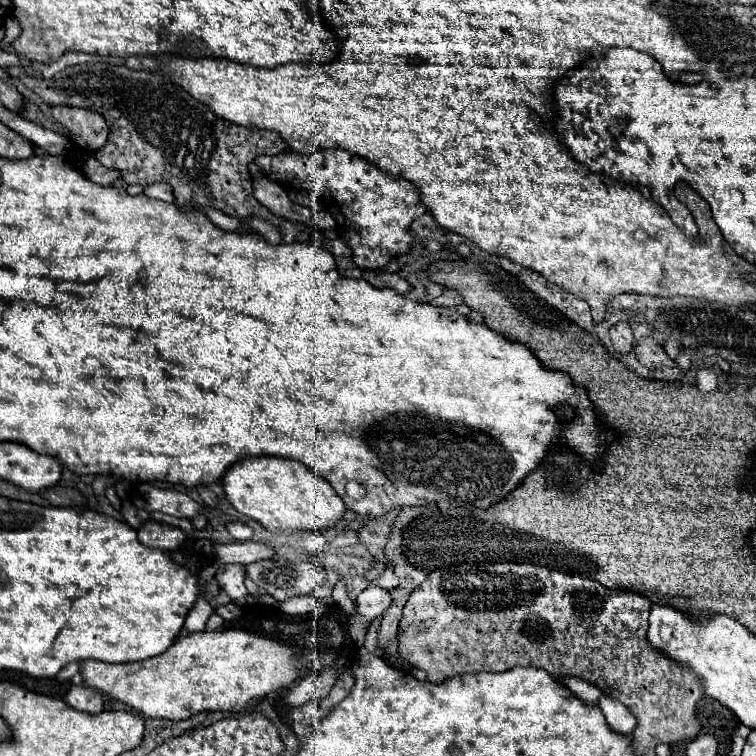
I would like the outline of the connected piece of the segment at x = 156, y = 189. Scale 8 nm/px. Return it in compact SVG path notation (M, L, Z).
M165 183L153 185L153 193L149 193L149 197L151 197L151 199L159 199L159 201L173 201L171 187L165 185Z

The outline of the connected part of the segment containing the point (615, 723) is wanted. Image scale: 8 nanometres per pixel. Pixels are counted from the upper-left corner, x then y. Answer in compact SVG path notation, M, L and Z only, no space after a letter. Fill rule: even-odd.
M603 695L599 699L599 707L601 707L601 711L603 711L605 719L607 719L607 725L613 731L617 731L621 735L627 735L627 733L631 733L635 729L637 721L635 721L635 717L629 713L629 709L623 703Z

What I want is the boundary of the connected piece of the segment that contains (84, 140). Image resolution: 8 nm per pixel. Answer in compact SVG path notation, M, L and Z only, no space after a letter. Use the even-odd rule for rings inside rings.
M53 107L53 117L71 131L71 139L85 151L97 151L107 143L109 127L101 113L79 107Z

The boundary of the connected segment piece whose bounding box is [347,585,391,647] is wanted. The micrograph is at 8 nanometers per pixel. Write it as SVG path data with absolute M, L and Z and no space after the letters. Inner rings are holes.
M367 587L363 593L359 593L357 601L355 601L355 611L349 615L347 621L347 631L351 641L357 647L363 647L365 643L365 635L369 625L391 605L391 595L389 591L381 589L381 587Z

